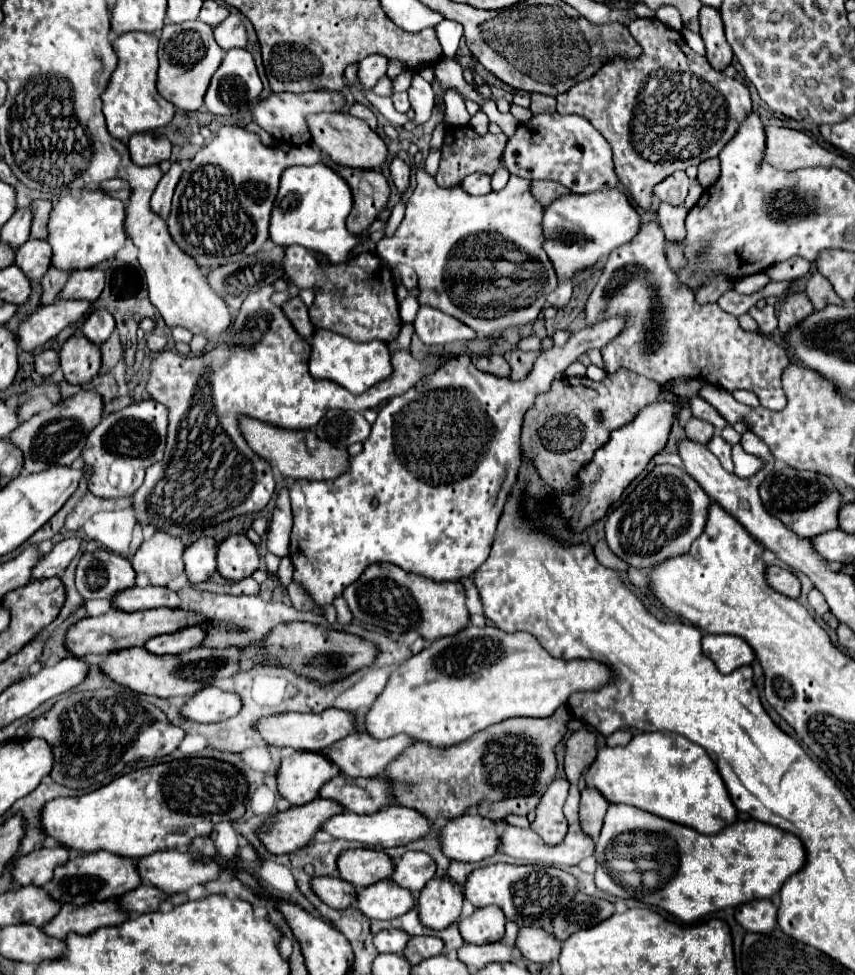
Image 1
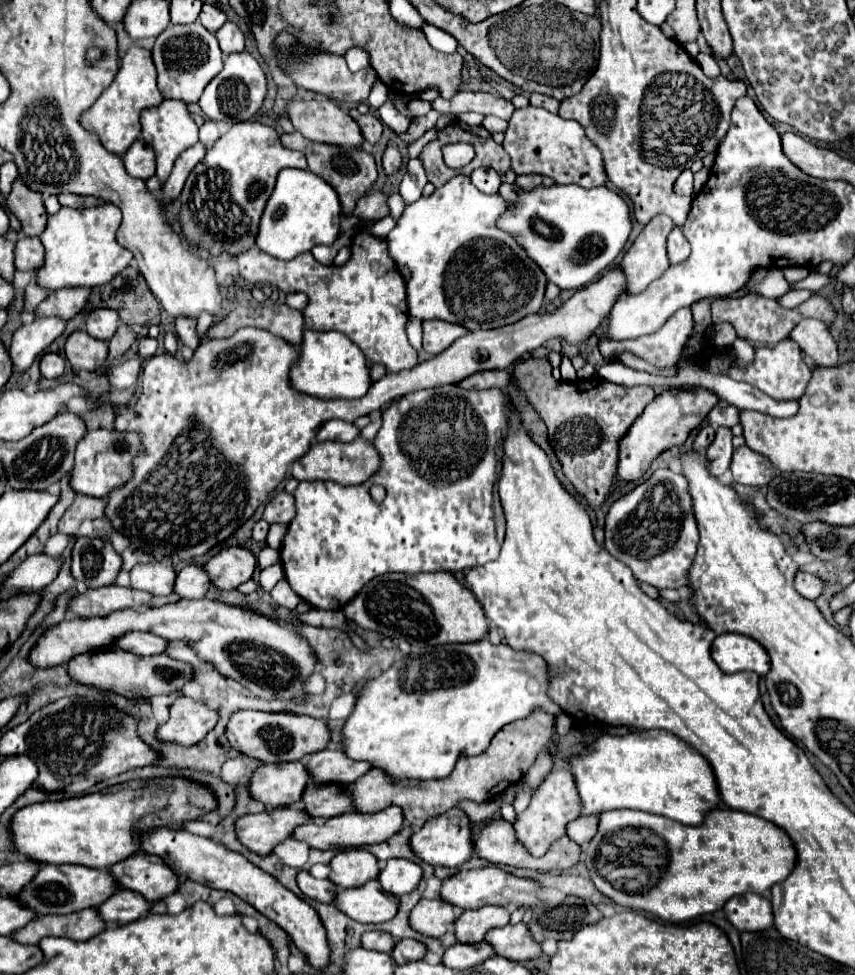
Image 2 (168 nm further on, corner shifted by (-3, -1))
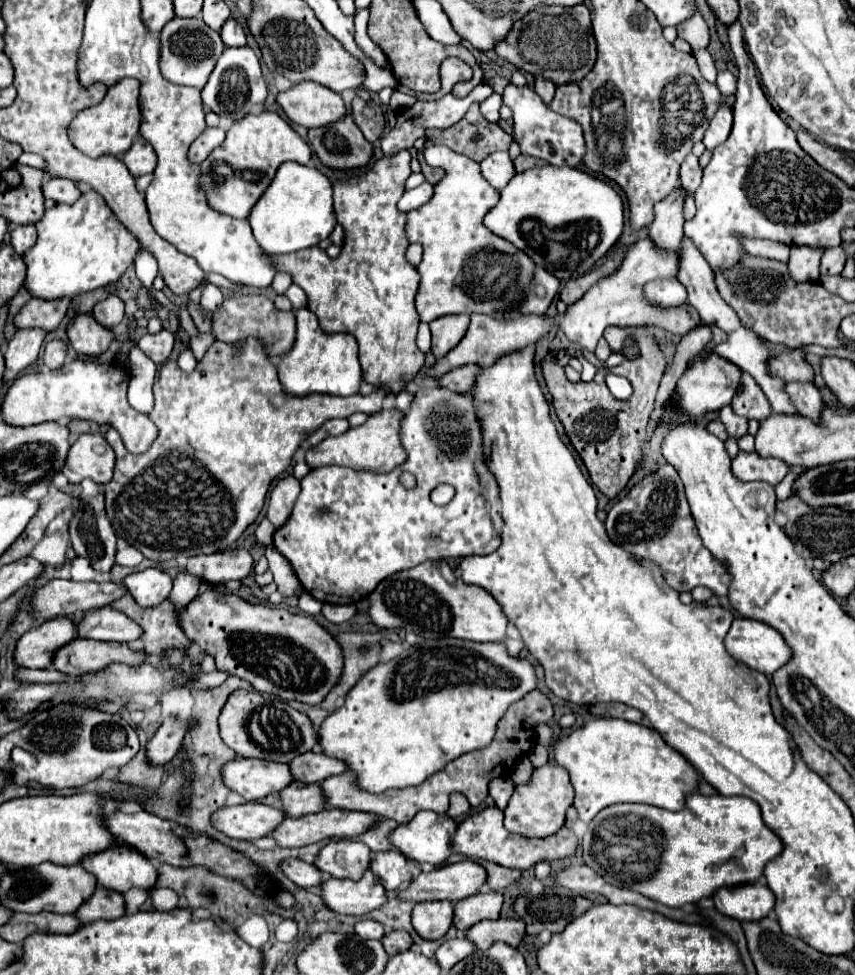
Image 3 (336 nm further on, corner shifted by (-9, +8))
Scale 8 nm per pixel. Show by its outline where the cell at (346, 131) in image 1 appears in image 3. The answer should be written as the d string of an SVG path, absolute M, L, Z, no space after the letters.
M311 81L293 85L277 95L277 103L295 125L317 129L335 123L347 115L347 107L339 93Z

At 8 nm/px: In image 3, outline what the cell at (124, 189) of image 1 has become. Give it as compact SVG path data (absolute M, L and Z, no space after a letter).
M49 179L43 183L43 195L45 199L53 199L57 203L75 203L75 199L81 195L81 189L77 183L67 179Z

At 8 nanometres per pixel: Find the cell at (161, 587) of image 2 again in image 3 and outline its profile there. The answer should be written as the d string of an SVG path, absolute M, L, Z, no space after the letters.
M149 567L145 571L131 573L123 579L129 593L137 599L143 607L159 605L171 593L171 575L159 567Z

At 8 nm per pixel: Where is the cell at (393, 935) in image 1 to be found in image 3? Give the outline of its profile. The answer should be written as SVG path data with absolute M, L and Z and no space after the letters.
M365 919L365 921L359 921L359 923L355 925L355 933L357 933L361 939L383 939L385 927L383 927L379 921Z

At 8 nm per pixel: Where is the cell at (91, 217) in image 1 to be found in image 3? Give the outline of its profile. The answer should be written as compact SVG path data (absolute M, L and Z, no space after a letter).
M97 191L83 193L73 205L57 203L45 211L35 227L39 231L37 245L23 257L27 263L25 287L33 297L41 299L75 297L115 283L133 265L141 249L139 241L119 223Z

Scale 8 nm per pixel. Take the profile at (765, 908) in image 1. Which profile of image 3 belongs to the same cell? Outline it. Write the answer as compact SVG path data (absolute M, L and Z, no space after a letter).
M747 883L739 887L723 887L713 895L715 907L737 921L759 921L769 915L775 905L773 891L763 883Z

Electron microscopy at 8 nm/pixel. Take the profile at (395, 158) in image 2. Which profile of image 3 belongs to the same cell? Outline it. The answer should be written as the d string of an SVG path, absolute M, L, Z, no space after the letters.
M483 81L483 83L479 83L479 85L477 85L467 97L463 97L463 99L457 99L457 97L453 97L453 95L445 95L445 97L437 99L437 101L419 101L419 103L415 103L413 107L405 109L405 111L401 111L401 113L397 115L397 125L395 125L395 127L383 137L383 141L381 141L383 153L385 153L385 155L395 155L395 153L399 153L401 149L413 147L413 143L415 143L419 137L423 137L427 129L433 129L433 127L445 129L445 127L455 125L455 123L467 113L467 109L469 109L473 103L483 103L483 101L485 101L489 95L493 95L493 93L495 93L493 87Z

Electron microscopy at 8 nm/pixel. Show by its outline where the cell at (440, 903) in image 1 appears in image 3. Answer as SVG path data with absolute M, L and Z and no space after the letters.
M427 901L413 907L413 927L423 939L441 939L453 921L451 901Z

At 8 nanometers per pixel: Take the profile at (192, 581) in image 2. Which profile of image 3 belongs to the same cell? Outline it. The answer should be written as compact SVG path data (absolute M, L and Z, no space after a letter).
M179 573L173 581L173 591L171 591L171 599L175 603L175 607L185 607L187 603L191 603L201 587L201 579L197 575L191 573Z

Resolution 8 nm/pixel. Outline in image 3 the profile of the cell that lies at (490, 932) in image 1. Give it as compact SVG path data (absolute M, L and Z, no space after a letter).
M477 893L467 899L461 899L455 903L455 917L453 925L457 931L467 931L475 923L483 919L497 919L503 907L503 895L501 893Z

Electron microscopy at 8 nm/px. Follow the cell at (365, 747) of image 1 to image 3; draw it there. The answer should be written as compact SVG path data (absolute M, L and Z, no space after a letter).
M307 751L289 763L289 769L297 781L321 783L327 775L341 775L347 767L339 759L331 759L321 751Z

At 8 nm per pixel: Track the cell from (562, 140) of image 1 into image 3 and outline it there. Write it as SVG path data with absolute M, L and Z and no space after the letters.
M509 83L503 91L503 103L513 111L513 139L519 143L523 155L539 157L555 167L583 167L583 155L587 149L583 127L579 127L575 119L567 119L565 115L551 111L531 87L515 87Z

